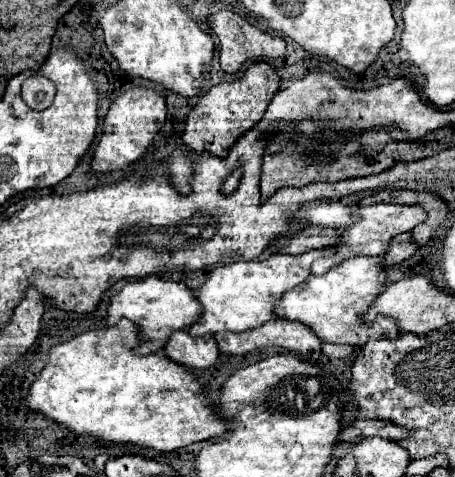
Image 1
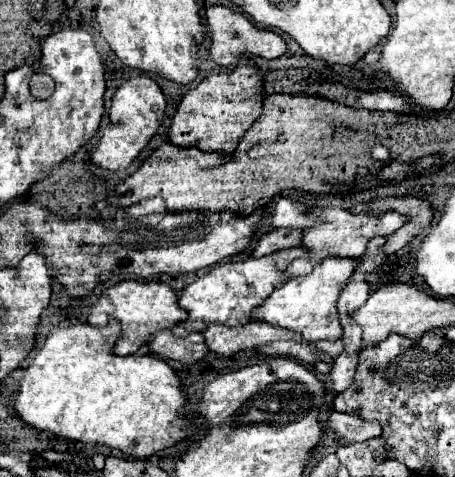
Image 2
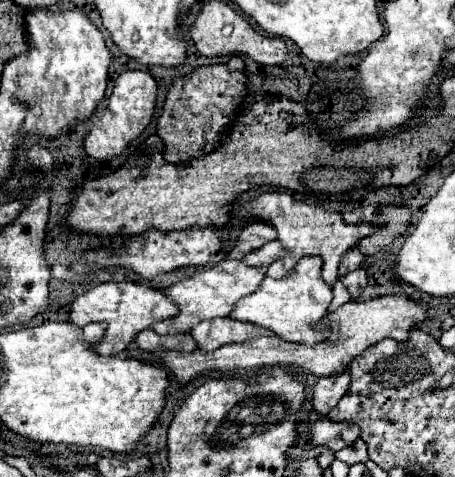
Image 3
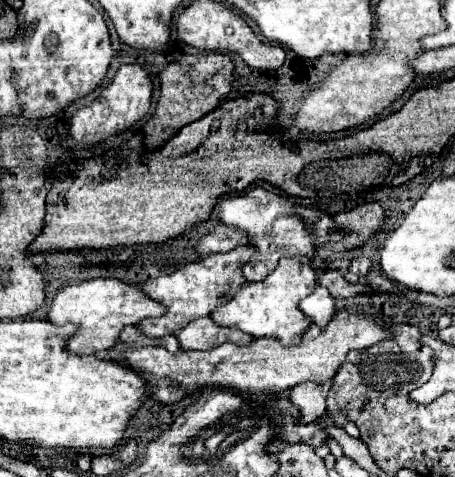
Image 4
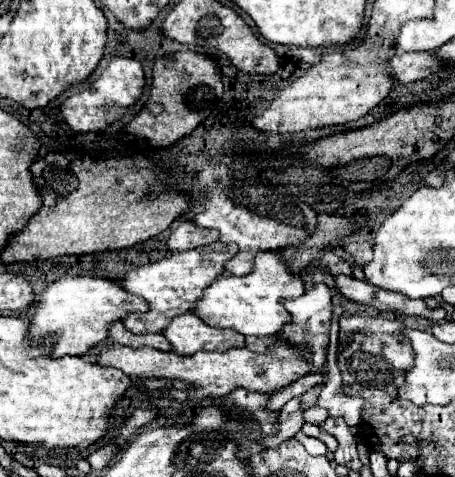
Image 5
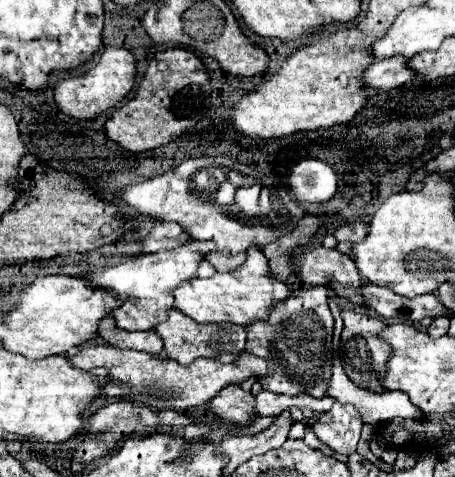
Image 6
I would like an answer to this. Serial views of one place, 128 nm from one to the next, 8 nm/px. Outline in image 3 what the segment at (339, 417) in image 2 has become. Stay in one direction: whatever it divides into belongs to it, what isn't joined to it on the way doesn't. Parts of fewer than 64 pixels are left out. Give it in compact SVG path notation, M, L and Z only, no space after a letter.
M320 418L314 422L314 430L310 432L310 436L312 436L310 438L312 446L340 450L340 448L354 444L354 440L360 436L360 428L356 428L352 424L344 424L344 422L334 424L332 420Z

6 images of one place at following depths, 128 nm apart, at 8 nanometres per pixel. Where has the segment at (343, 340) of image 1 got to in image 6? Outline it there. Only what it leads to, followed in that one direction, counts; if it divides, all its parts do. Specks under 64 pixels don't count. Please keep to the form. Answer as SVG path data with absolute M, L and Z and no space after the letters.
M248 248L248 258L242 266L230 272L216 272L210 278L192 278L176 286L174 290L174 306L190 316L192 320L206 324L206 322L232 322L246 326L252 320L266 320L272 306L280 300L292 296L284 282L268 276L268 262L260 248Z

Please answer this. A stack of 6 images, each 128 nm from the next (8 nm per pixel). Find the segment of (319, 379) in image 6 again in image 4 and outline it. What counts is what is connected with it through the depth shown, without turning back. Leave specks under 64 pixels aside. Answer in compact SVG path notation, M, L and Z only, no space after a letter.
M318 286L310 296L300 300L298 308L304 312L304 316L312 324L316 324L320 328L324 328L334 318L334 314L336 314L334 298L330 296L328 288L324 288L324 286Z

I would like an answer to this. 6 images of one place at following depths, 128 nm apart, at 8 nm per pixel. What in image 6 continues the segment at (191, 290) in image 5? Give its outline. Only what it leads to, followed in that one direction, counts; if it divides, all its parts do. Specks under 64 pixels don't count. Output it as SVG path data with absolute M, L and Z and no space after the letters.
M190 240L174 250L160 250L152 254L138 254L128 256L124 262L116 266L98 266L90 274L82 276L84 280L92 282L94 286L114 290L116 294L126 294L126 300L120 308L112 312L116 324L124 330L152 330L160 320L166 320L168 310L174 304L172 290L190 278L196 278L196 268L202 260L202 254L214 250L212 242Z

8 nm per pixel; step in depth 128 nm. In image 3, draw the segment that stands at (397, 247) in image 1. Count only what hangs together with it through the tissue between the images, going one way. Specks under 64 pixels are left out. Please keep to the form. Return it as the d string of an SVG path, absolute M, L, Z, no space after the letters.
M356 248L350 250L350 252L342 258L342 262L340 262L340 276L346 276L352 268L358 268L362 262L364 262L364 256L362 256Z

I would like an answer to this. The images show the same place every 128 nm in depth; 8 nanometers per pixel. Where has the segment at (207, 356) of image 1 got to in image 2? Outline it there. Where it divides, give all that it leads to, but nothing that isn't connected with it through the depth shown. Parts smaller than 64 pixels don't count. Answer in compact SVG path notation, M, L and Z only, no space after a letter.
M160 330L152 336L148 342L148 348L152 354L158 354L168 360L180 360L180 362L198 362L206 356L208 348L204 344L204 336L192 332L188 338L178 338L170 330Z

